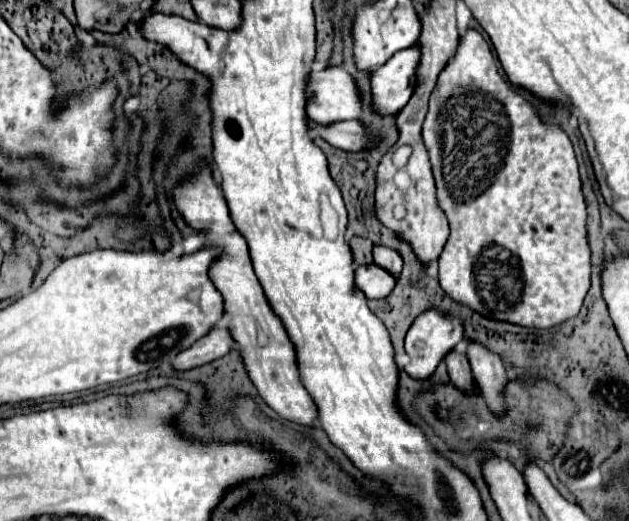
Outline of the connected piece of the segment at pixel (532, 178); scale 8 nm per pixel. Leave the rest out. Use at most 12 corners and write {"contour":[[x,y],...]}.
{"contour":[[467,29],[429,97],[441,289],[549,329],[591,287],[567,133]]}

